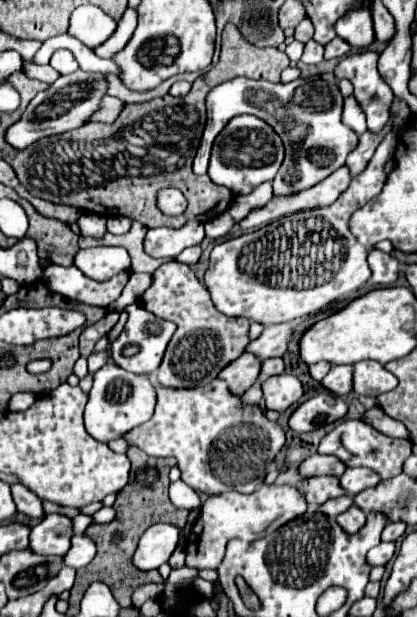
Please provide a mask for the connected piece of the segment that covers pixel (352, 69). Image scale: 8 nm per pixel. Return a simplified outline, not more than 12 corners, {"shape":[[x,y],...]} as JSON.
{"shape":[[378,53],[342,59],[334,71],[352,81],[354,95],[378,133],[394,93],[382,81]]}

